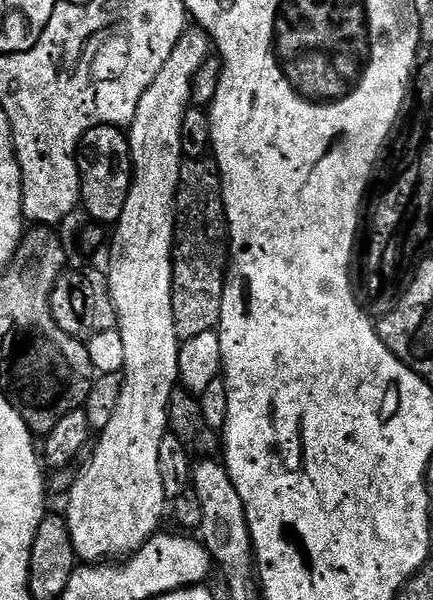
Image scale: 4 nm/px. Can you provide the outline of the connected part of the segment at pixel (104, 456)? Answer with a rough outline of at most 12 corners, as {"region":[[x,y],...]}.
{"region":[[176,40],[128,123],[108,281],[120,404],[68,491],[83,563],[159,533],[179,385],[181,125],[212,54]]}

